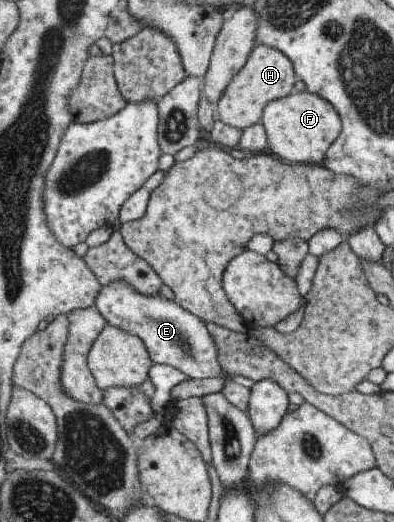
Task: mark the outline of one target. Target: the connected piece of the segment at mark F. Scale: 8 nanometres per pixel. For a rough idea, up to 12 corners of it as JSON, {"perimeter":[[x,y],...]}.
{"perimeter":[[306,91],[265,106],[268,151],[322,165],[341,130],[334,108]]}

